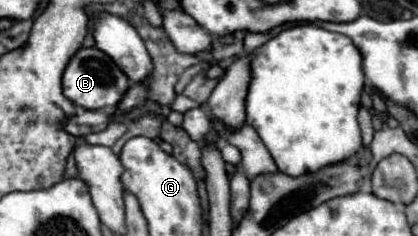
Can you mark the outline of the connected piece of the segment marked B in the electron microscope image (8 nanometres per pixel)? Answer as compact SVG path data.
M81 48L69 60L63 74L63 94L77 106L97 110L103 106L117 106L129 88L129 78L115 66L115 62L95 48Z

